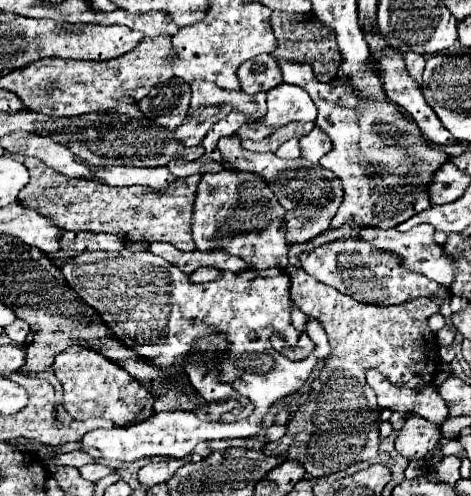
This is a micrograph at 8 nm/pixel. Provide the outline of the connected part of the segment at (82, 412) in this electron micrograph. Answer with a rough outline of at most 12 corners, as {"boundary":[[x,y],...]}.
{"boundary":[[100,352],[62,356],[54,374],[74,420],[126,428],[154,396]]}

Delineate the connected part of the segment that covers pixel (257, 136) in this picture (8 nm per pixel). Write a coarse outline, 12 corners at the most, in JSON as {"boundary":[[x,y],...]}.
{"boundary":[[258,122],[242,126],[234,136],[248,140],[264,140],[274,128]]}

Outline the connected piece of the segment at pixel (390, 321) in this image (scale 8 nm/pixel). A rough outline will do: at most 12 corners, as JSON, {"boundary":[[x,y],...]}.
{"boundary":[[304,270],[292,300],[332,352],[266,454],[312,478],[378,456],[364,370],[440,372],[430,298],[366,306]]}

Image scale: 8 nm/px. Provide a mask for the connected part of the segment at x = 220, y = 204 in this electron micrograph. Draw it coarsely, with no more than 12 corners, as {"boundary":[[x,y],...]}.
{"boundary":[[204,174],[200,252],[288,268],[284,210],[256,174]]}

